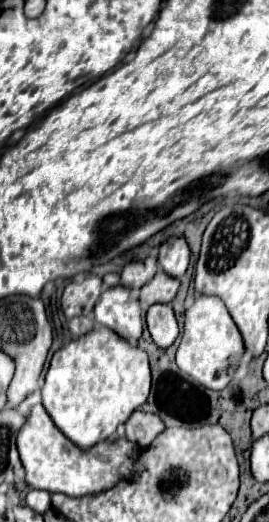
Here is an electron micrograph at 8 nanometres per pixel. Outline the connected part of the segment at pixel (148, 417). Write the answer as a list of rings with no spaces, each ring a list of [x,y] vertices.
[[[134,411],[126,421],[126,439],[136,443],[138,447],[146,447],[154,441],[154,437],[164,429],[164,423],[158,415]]]

